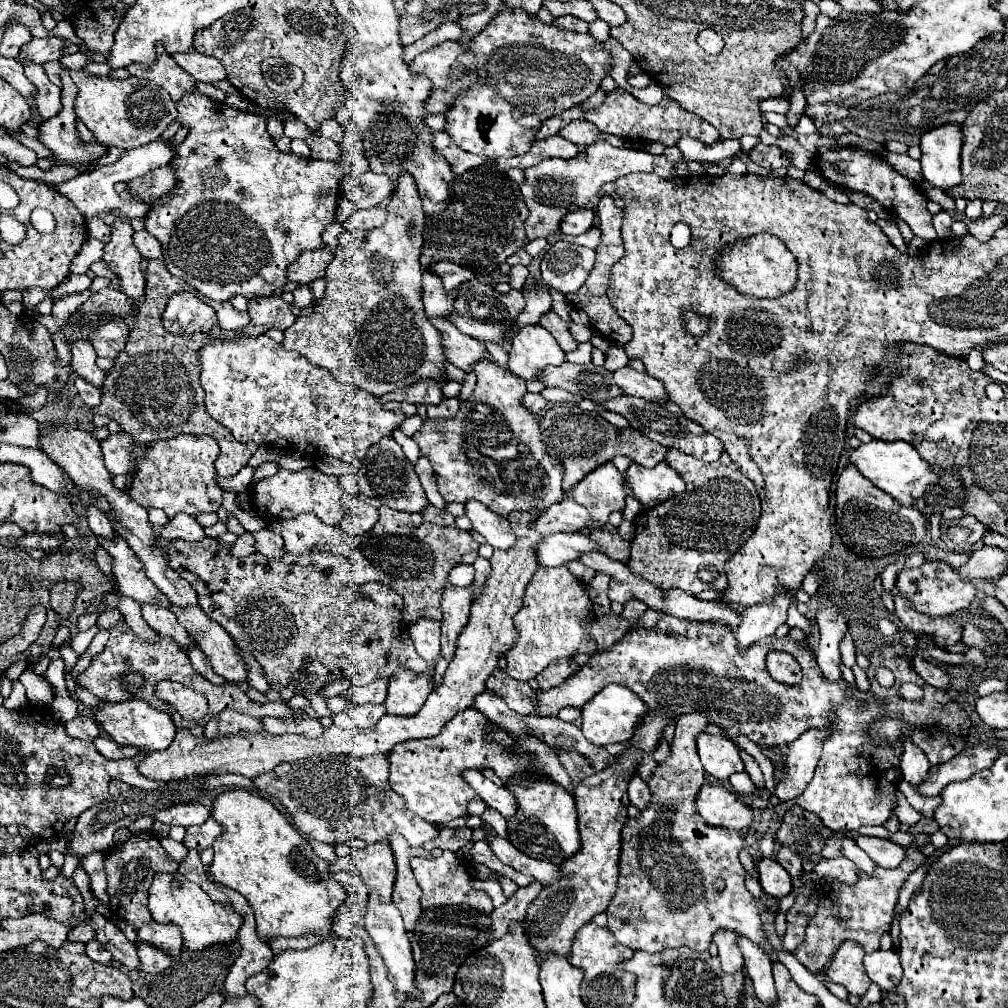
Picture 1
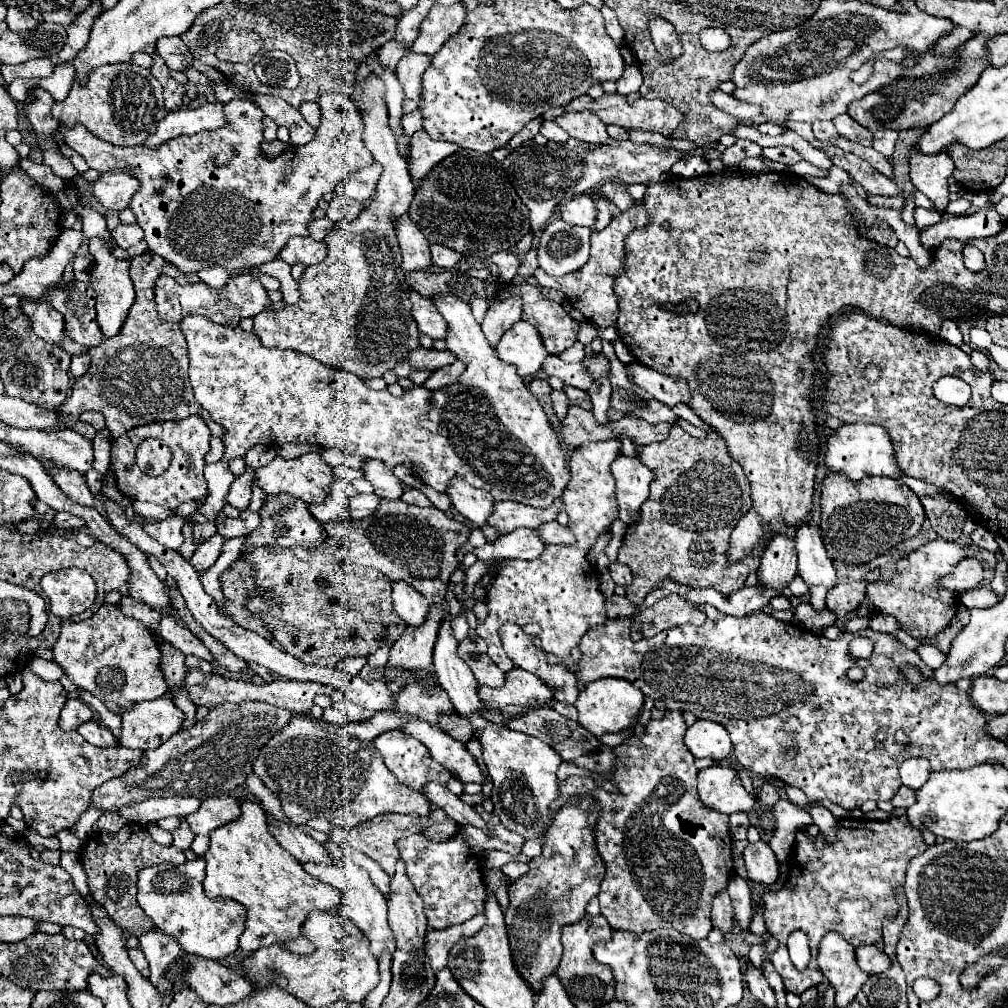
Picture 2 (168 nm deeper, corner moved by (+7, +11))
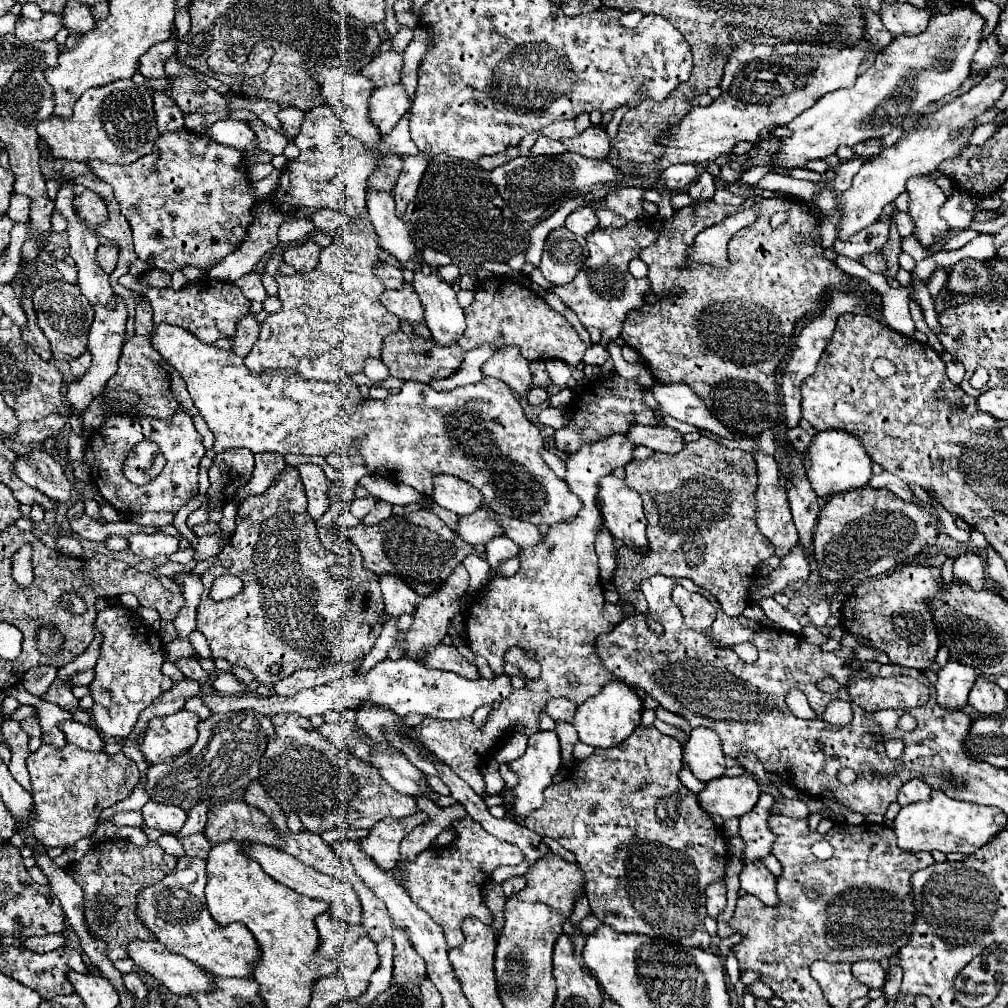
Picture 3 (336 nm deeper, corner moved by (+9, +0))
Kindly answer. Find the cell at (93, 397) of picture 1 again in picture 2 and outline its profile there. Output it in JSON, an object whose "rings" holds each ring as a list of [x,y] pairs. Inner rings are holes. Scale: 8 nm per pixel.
{"rings":[[[85,353],[85,355],[73,355],[71,357],[71,369],[69,369],[73,379],[83,377],[87,373],[87,369],[89,369],[89,363],[91,363],[91,355],[89,353]]]}

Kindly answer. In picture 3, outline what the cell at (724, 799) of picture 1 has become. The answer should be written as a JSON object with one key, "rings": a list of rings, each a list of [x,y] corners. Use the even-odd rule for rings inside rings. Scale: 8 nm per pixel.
{"rings":[[[745,772],[741,776],[721,776],[709,782],[697,796],[699,804],[707,812],[719,814],[723,820],[733,816],[743,816],[751,812],[755,802],[759,800],[761,788],[759,780]]]}

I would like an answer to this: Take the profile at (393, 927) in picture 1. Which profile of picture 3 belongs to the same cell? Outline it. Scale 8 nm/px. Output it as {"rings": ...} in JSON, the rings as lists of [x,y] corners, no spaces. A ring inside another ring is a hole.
{"rings":[[[247,844],[243,846],[241,850],[247,858],[259,862],[263,866],[263,870],[273,876],[273,880],[277,880],[279,884],[307,896],[307,898],[315,898],[315,900],[327,900],[329,902],[329,910],[331,910],[331,916],[337,918],[337,920],[343,920],[347,924],[361,924],[361,904],[359,904],[359,898],[353,890],[353,886],[349,882],[343,882],[343,880],[337,880],[333,876],[327,876],[311,866],[305,866],[303,862],[299,862],[295,856],[283,852],[283,850],[277,850],[273,846],[265,846],[265,844]]]}

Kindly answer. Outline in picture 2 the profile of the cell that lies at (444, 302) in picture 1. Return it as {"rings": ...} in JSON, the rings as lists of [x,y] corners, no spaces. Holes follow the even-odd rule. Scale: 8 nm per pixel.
{"rings":[[[407,215],[397,219],[397,239],[399,239],[401,253],[403,253],[403,271],[405,273],[427,271],[433,265],[429,243],[425,241],[423,233],[411,223],[411,219]]]}

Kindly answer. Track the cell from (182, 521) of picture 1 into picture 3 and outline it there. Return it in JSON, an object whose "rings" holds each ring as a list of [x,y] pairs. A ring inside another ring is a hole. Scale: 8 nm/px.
{"rings":[[[163,532],[133,534],[129,538],[129,550],[141,558],[155,558],[159,554],[169,556],[177,552],[177,548],[179,548],[179,538],[163,534]]]}

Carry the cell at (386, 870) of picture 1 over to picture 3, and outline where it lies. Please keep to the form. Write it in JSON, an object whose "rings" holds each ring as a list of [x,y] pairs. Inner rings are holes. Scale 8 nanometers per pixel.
{"rings":[[[415,812],[409,818],[383,818],[373,826],[371,834],[361,840],[361,848],[379,864],[379,868],[391,870],[399,858],[399,842],[425,820],[425,812]]]}

